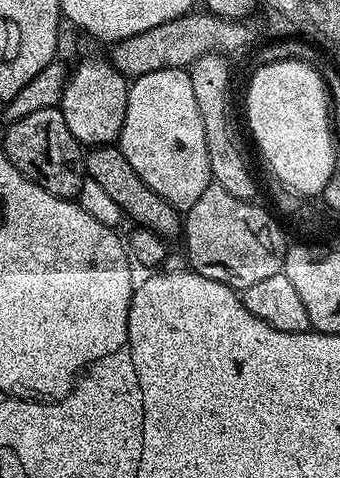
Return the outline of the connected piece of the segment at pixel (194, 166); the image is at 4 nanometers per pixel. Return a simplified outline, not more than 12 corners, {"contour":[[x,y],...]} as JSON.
{"contour":[[188,69],[129,84],[118,146],[187,211],[213,180]]}

